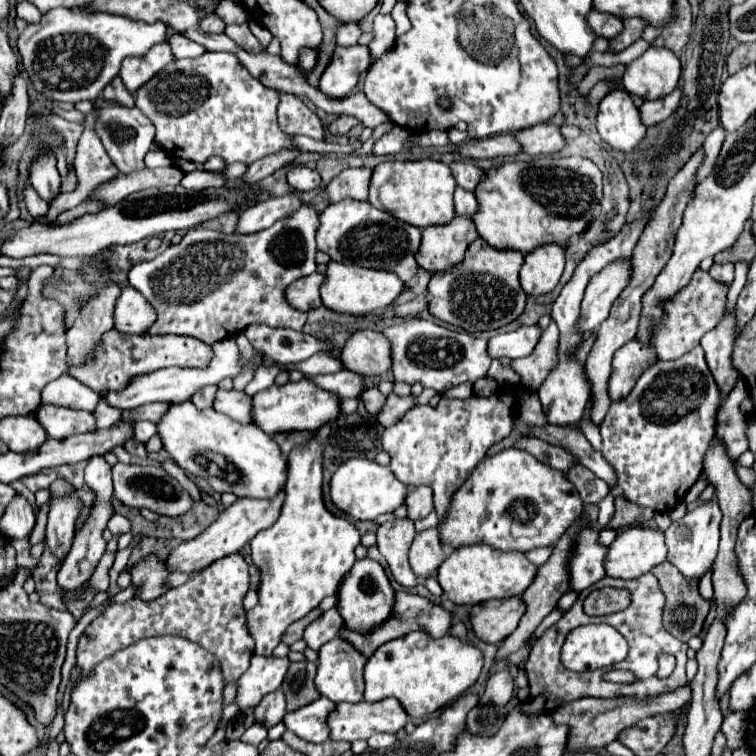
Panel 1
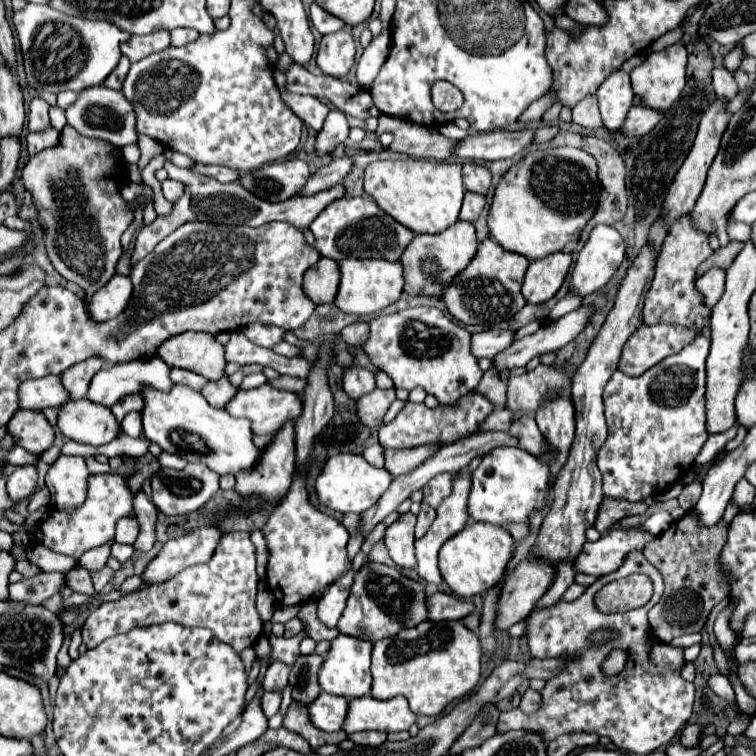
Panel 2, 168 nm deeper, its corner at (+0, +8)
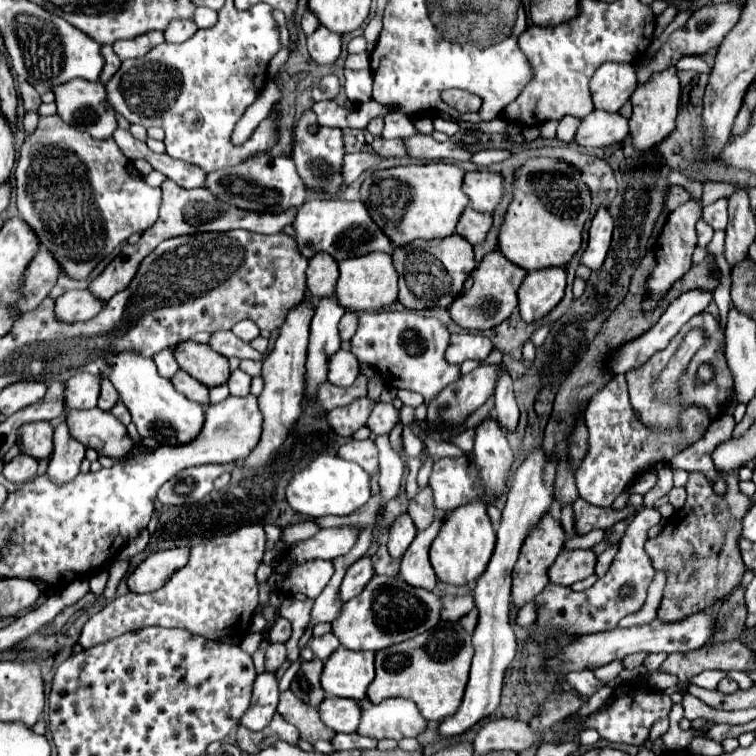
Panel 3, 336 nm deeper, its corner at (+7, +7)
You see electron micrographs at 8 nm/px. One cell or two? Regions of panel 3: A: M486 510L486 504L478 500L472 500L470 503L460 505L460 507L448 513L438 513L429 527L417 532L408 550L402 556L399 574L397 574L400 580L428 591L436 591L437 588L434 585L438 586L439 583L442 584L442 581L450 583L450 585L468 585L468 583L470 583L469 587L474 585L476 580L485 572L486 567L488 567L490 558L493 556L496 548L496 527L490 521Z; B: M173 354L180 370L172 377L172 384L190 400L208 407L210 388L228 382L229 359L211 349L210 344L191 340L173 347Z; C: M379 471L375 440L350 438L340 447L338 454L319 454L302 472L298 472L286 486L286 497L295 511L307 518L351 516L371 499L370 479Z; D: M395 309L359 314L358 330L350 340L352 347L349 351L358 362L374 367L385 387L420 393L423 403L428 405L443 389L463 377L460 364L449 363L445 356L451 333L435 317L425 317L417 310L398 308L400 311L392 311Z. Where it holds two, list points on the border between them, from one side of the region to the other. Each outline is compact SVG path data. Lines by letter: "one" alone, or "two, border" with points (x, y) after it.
A: two, border (447, 513), (428, 551), (428, 560), (438, 583)
B: two, border (180, 369), (182, 368), (209, 388)
C: two, border (336, 454), (359, 464), (371, 476)
D: one

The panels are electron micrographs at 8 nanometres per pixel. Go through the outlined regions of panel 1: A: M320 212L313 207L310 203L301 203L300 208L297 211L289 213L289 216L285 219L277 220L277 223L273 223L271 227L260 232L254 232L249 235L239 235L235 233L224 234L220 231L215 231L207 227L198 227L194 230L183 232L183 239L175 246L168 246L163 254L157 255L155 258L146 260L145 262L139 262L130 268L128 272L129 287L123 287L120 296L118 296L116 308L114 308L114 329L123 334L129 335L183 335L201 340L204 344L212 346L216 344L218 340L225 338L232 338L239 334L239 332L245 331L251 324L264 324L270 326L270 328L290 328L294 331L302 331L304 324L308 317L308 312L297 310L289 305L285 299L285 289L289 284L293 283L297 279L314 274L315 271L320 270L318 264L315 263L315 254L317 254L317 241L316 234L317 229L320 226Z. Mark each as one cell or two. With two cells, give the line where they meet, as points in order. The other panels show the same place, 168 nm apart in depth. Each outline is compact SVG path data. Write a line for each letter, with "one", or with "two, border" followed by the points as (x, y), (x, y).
A: two, border (129, 286), (134, 287), (152, 305), (157, 314), (156, 319), (146, 333)

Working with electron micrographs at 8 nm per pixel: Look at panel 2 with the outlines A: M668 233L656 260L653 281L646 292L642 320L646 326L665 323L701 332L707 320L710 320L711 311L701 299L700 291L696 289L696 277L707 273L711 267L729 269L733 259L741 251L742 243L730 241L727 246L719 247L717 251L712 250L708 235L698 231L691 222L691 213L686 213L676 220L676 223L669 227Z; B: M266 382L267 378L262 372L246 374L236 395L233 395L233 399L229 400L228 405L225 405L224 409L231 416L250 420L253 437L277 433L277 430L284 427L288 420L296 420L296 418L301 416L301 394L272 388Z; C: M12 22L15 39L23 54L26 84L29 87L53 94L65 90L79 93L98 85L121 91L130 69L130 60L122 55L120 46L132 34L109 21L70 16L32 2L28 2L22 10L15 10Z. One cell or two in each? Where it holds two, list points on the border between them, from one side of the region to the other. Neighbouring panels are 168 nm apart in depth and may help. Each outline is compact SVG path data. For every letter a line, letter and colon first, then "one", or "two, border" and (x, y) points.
A: two, border (714, 251), (697, 268), (696, 276)
B: two, border (266, 383), (249, 389), (239, 388)
C: two, border (121, 54), (116, 65), (102, 81), (103, 84)

